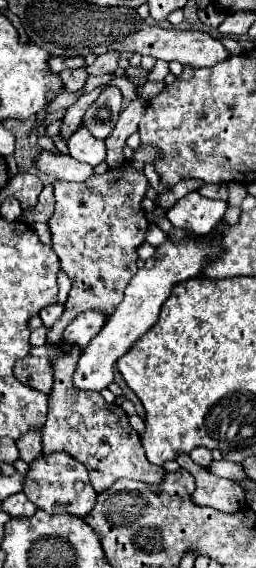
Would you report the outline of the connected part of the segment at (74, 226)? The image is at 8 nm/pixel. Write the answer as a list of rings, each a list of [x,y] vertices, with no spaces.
[[[139,146],[129,164],[113,168],[103,176],[91,176],[85,184],[55,180],[55,214],[49,220],[53,234],[53,252],[61,260],[61,268],[73,280],[73,288],[65,302],[61,320],[49,330],[49,344],[61,340],[61,330],[85,310],[101,310],[111,316],[123,300],[123,290],[137,272],[137,246],[145,240],[149,222],[141,208],[141,198],[147,190],[143,164],[155,162],[157,150]]]

